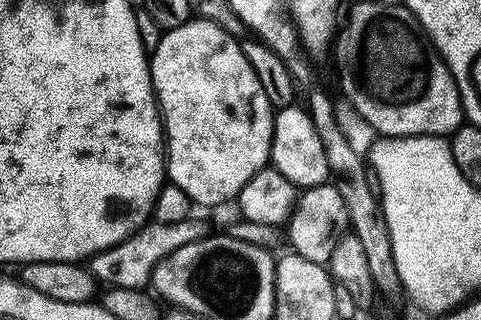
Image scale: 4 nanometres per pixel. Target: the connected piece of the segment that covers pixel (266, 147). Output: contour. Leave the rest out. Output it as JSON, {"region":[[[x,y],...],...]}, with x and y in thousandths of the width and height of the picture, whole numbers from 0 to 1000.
{"region":[[[401,50],[372,88],[337,103],[331,150],[314,159],[310,222],[339,372],[349,566],[380,588],[412,647],[482,634],[514,563],[561,516],[568,478],[572,338],[555,313],[555,288],[547,288],[547,263],[538,263],[501,131],[455,75]]]}

